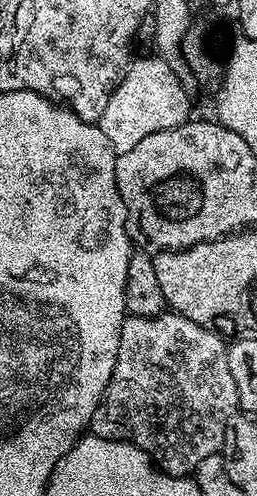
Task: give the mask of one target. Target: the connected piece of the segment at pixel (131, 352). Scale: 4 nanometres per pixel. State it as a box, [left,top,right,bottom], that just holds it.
[90,310,240,477]

